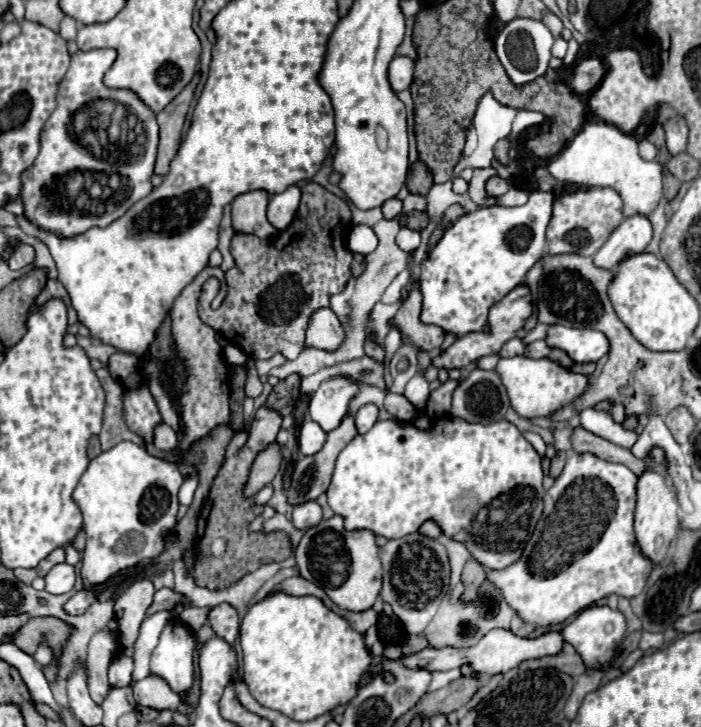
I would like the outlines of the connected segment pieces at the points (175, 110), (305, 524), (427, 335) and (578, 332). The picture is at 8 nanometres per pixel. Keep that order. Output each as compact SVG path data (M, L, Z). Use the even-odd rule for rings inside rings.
M196 75L196 79L192 79L192 83L176 99L172 99L172 103L168 103L168 107L164 107L164 111L158 113L160 145L158 145L158 159L154 165L156 175L168 175L170 161L176 155L180 139L182 139L182 127L184 127L186 111L188 111L190 99L194 95L196 83L198 83L198 75Z
M306 501L306 503L294 505L292 521L294 521L294 525L300 527L300 529L314 527L316 523L322 521L322 507L318 505L318 501Z
M414 283L410 297L400 305L398 313L390 319L392 327L398 327L402 333L402 341L414 345L418 351L434 351L444 341L444 331L440 327L420 323L420 291L418 283Z
M552 325L548 329L546 341L550 347L564 349L576 363L598 361L610 349L604 333L594 329L576 329L564 325Z

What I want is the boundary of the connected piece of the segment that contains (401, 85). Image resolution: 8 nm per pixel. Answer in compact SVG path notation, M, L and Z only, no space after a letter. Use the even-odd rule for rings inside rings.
M396 55L396 57L390 61L390 69L388 69L388 77L390 77L392 89L394 89L396 93L408 89L410 83L412 83L412 73L414 73L414 61L408 59L408 57Z

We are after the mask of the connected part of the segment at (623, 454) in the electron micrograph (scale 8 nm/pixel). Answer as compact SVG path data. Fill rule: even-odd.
M582 427L574 429L572 441L574 441L574 451L578 451L578 453L592 453L592 455L596 455L600 459L614 461L614 463L624 463L636 475L640 475L642 471L648 469L648 465L642 459L636 459L628 449L622 449L622 447L618 447L618 445L598 437L598 435L594 435L594 433L588 433Z

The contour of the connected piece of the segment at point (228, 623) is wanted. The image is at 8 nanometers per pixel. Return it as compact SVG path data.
M222 603L218 607L212 607L208 613L208 625L212 627L216 637L220 637L226 643L230 643L232 647L236 647L238 625L240 625L236 607L232 607L230 603Z

